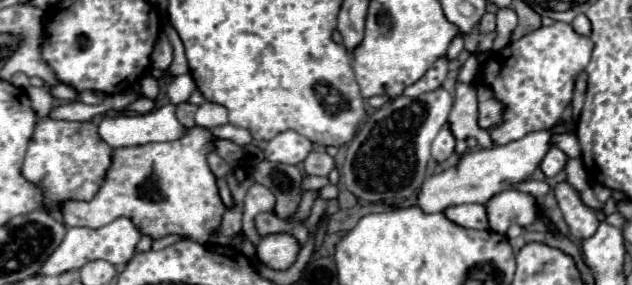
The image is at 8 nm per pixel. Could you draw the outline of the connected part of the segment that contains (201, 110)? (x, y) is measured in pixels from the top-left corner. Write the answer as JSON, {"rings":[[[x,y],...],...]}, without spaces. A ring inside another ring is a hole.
{"rings":[[[204,101],[204,103],[198,107],[194,119],[196,119],[196,125],[210,129],[210,127],[218,127],[218,125],[228,123],[228,113],[226,113],[226,109],[224,109],[222,105]]]}

